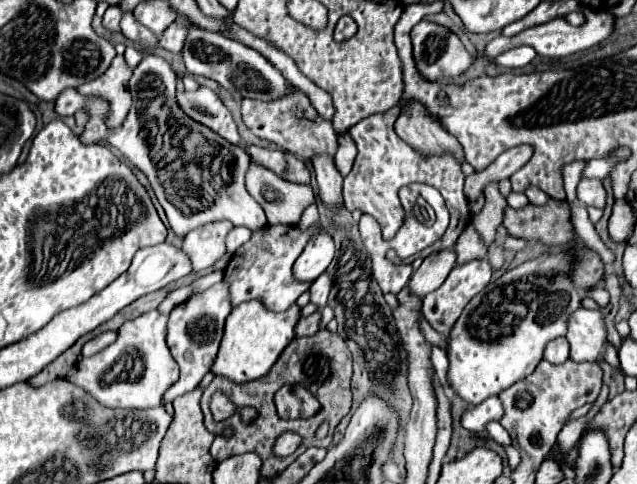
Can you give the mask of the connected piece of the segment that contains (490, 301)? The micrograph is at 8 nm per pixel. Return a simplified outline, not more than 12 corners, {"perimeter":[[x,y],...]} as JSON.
{"perimeter":[[569,251],[505,271],[447,339],[467,405],[533,373],[581,303]]}

